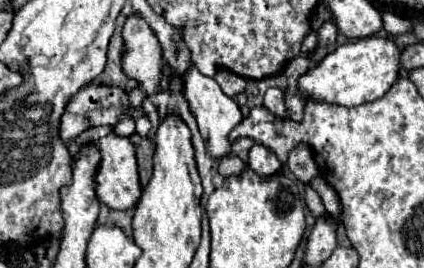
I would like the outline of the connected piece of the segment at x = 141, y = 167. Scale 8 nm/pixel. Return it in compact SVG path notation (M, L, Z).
M132 135L130 141L136 147L136 159L138 159L138 171L140 171L140 185L146 187L148 179L152 177L154 143L147 137Z

